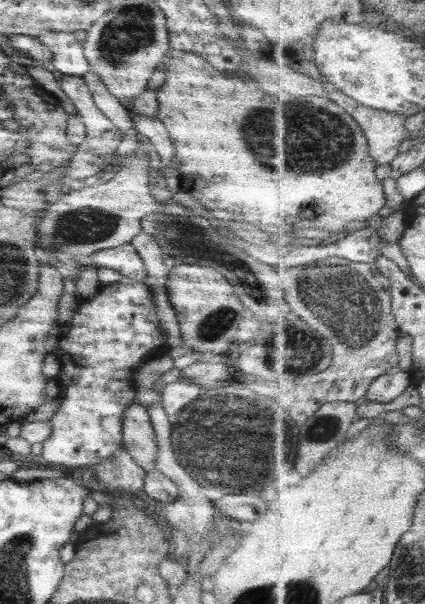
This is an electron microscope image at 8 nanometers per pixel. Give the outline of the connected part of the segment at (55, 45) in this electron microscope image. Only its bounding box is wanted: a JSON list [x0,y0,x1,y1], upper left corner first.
[35,31,90,78]

